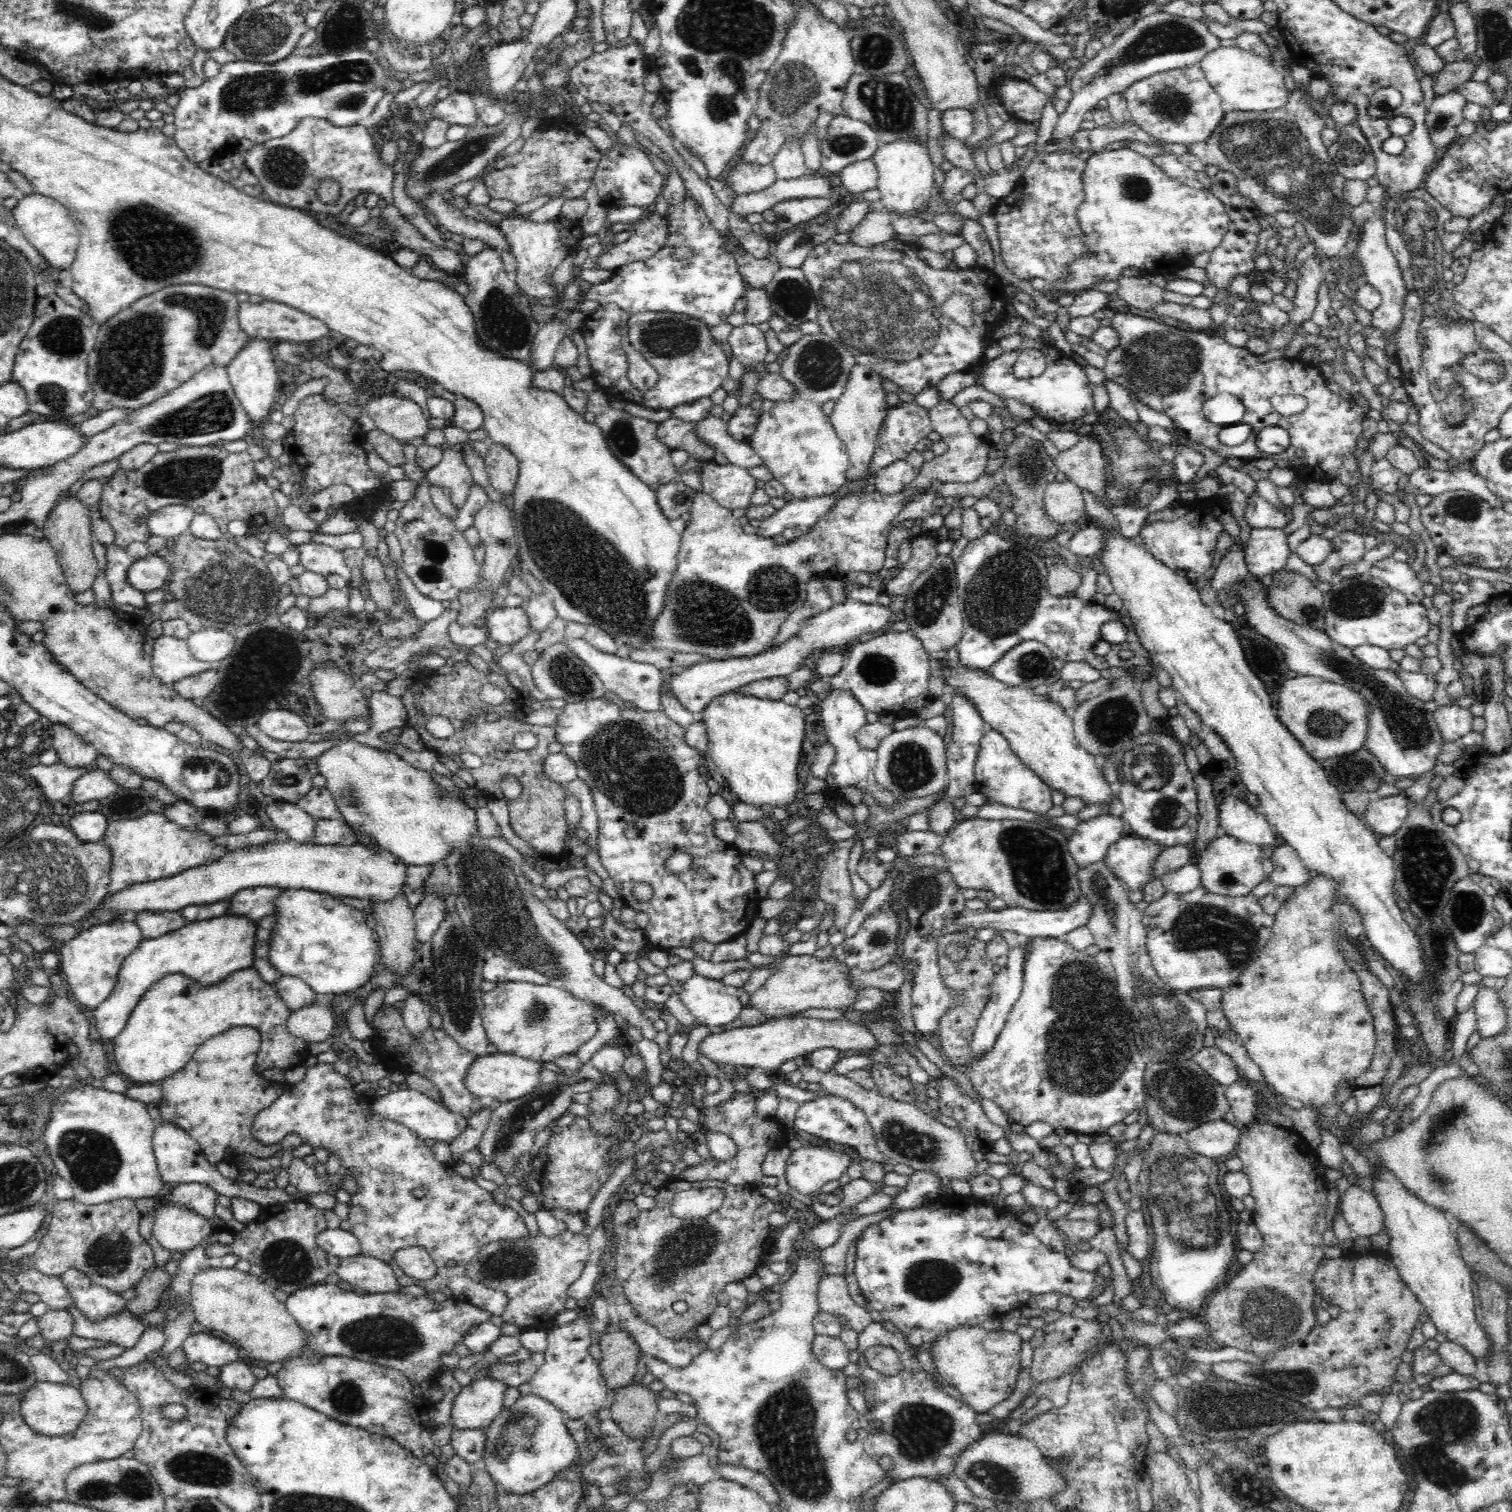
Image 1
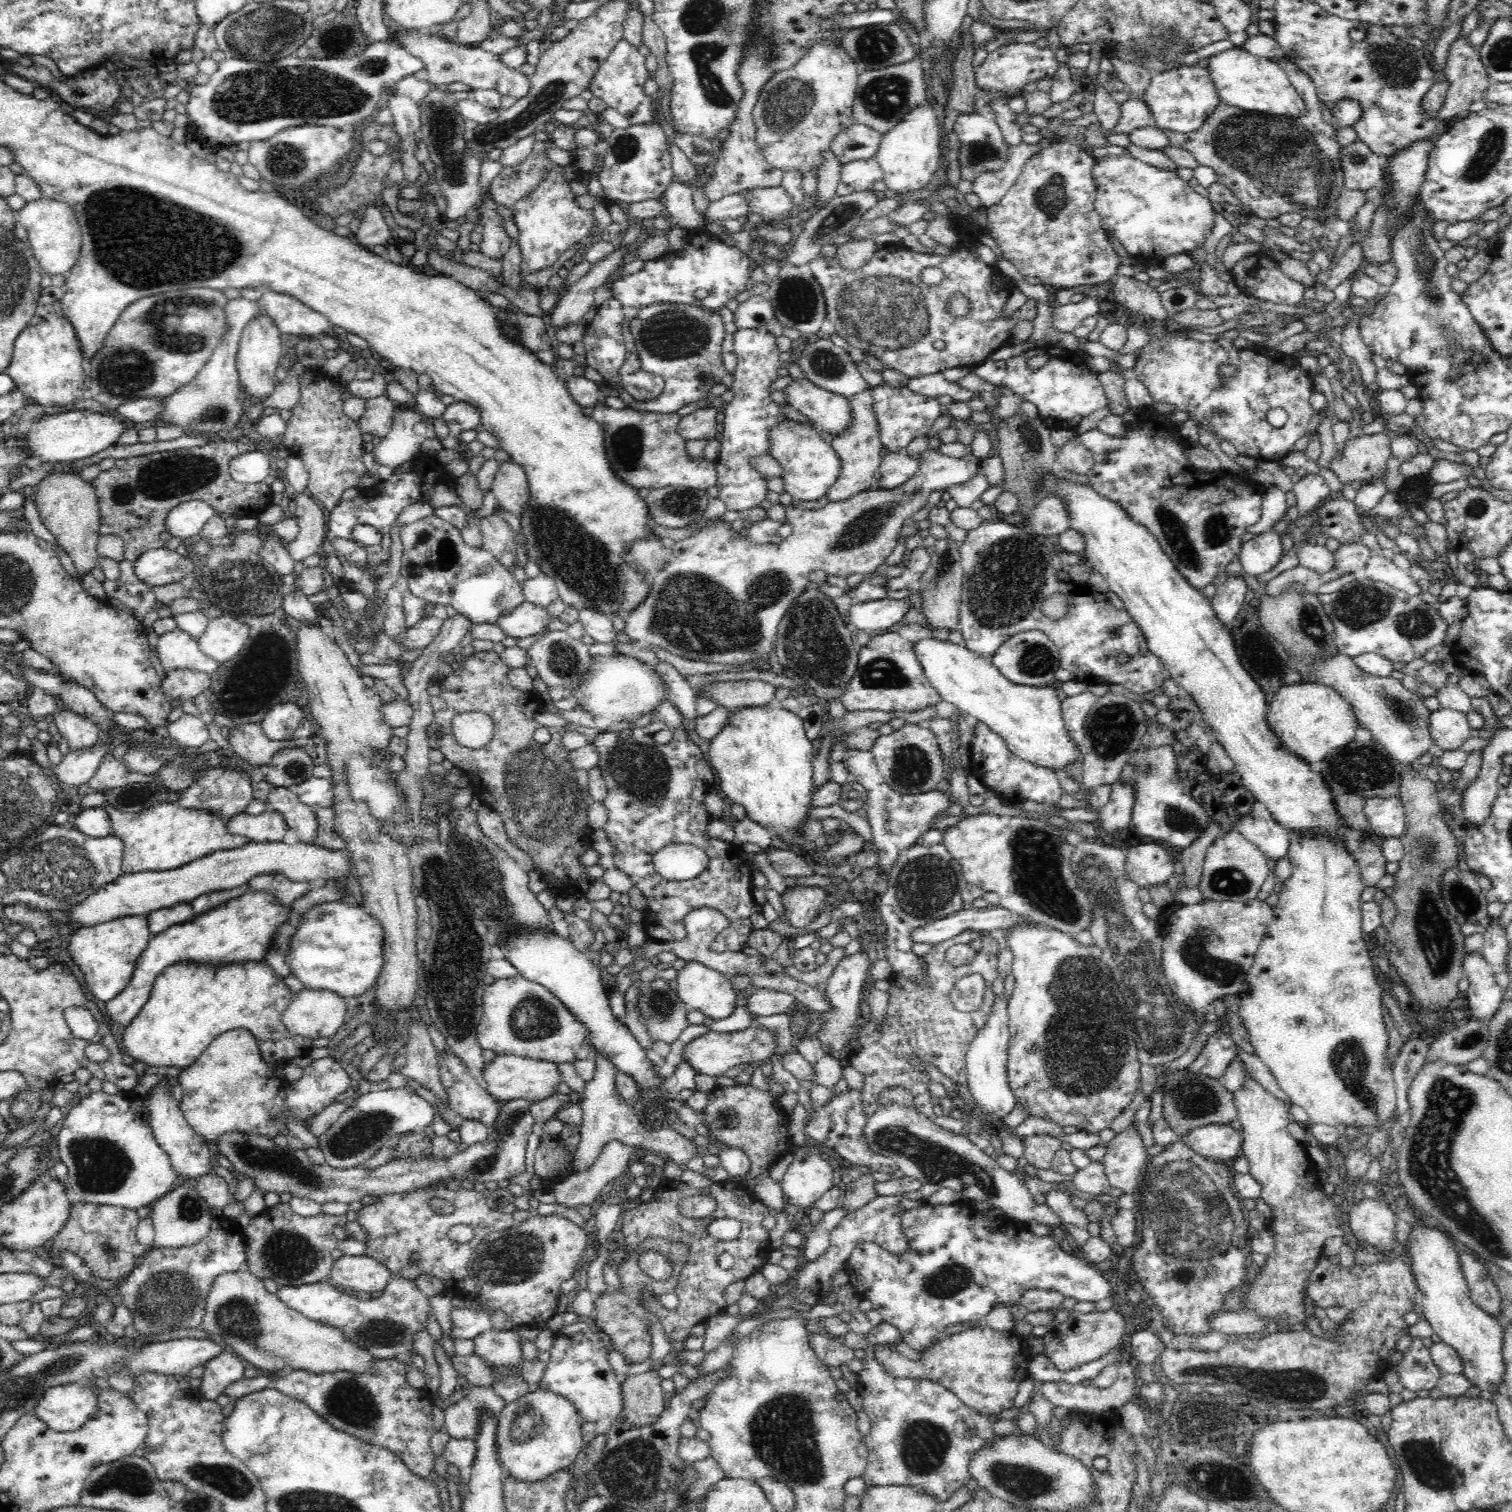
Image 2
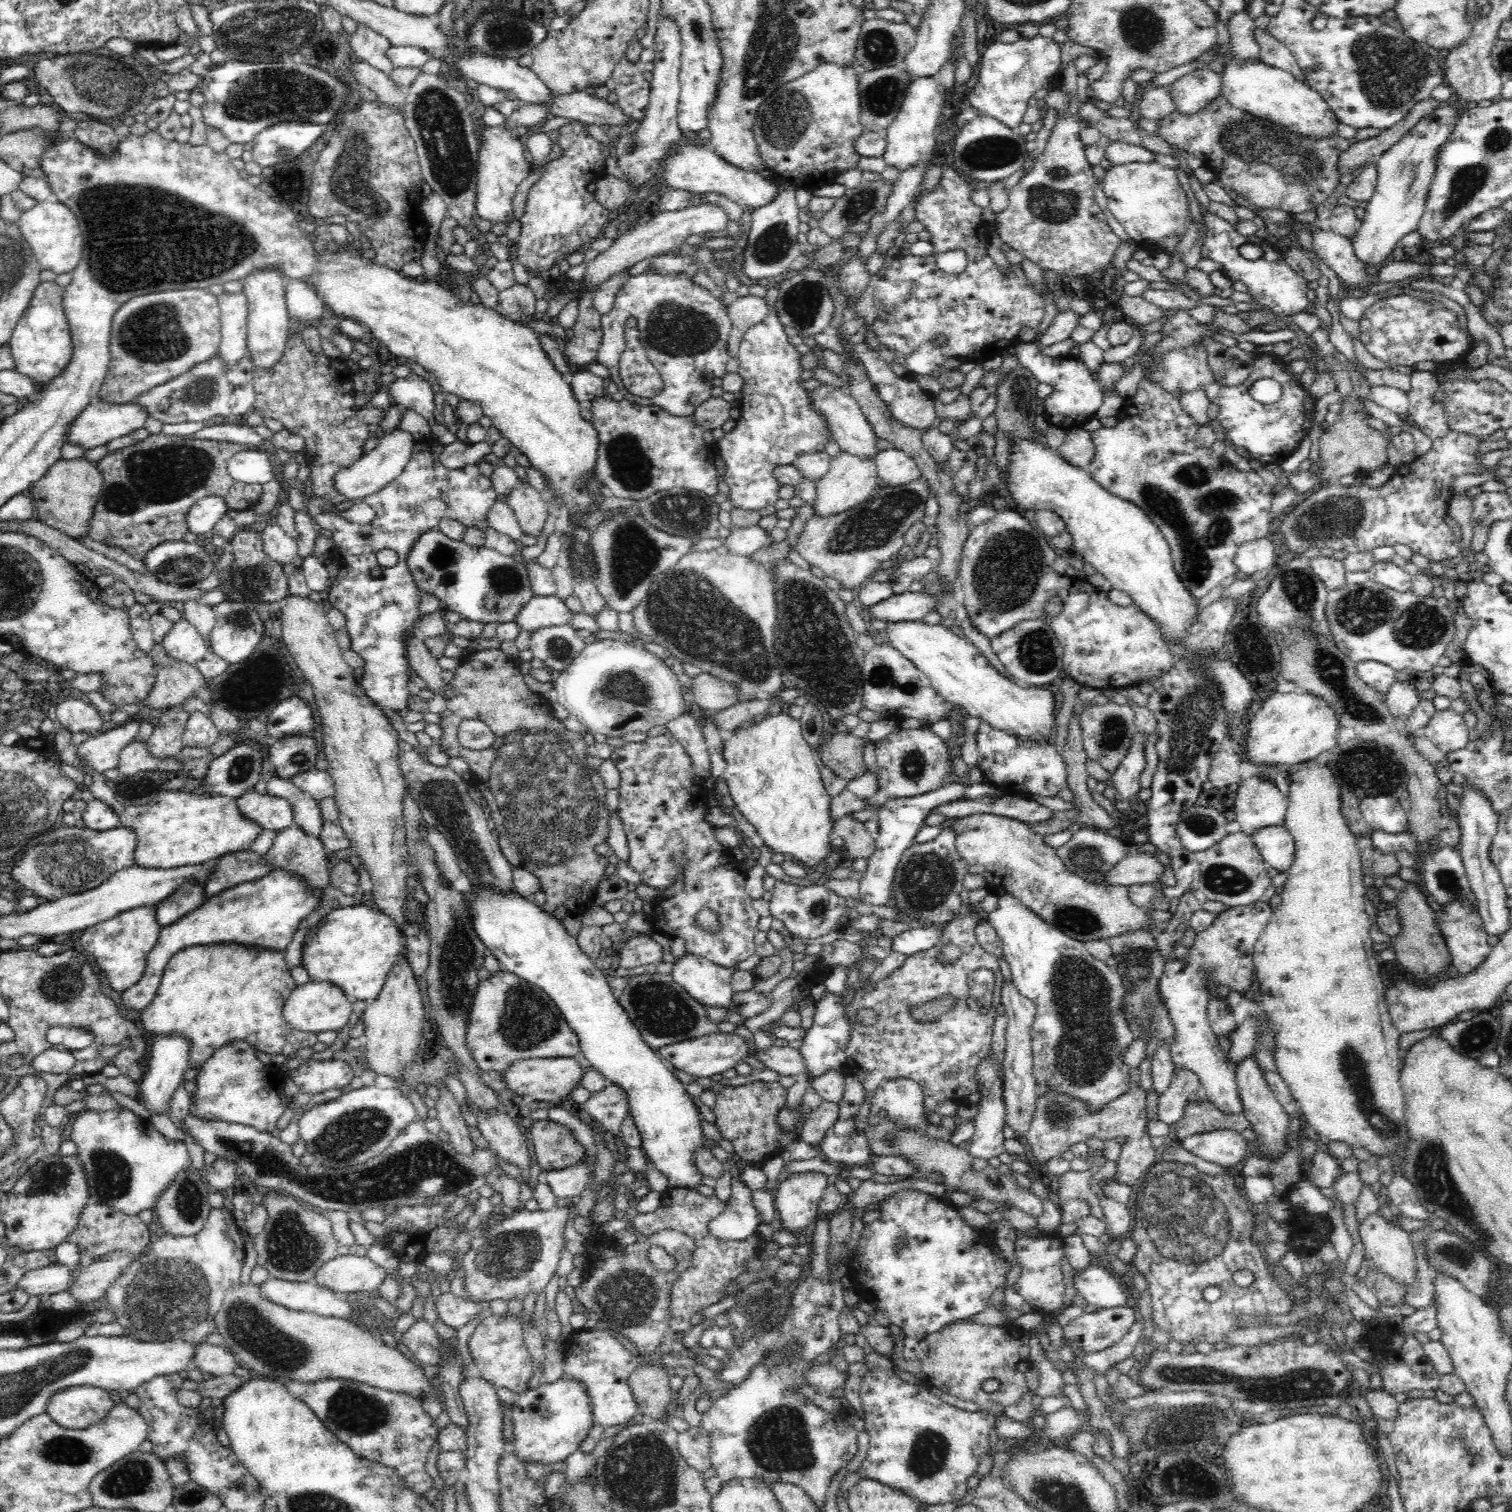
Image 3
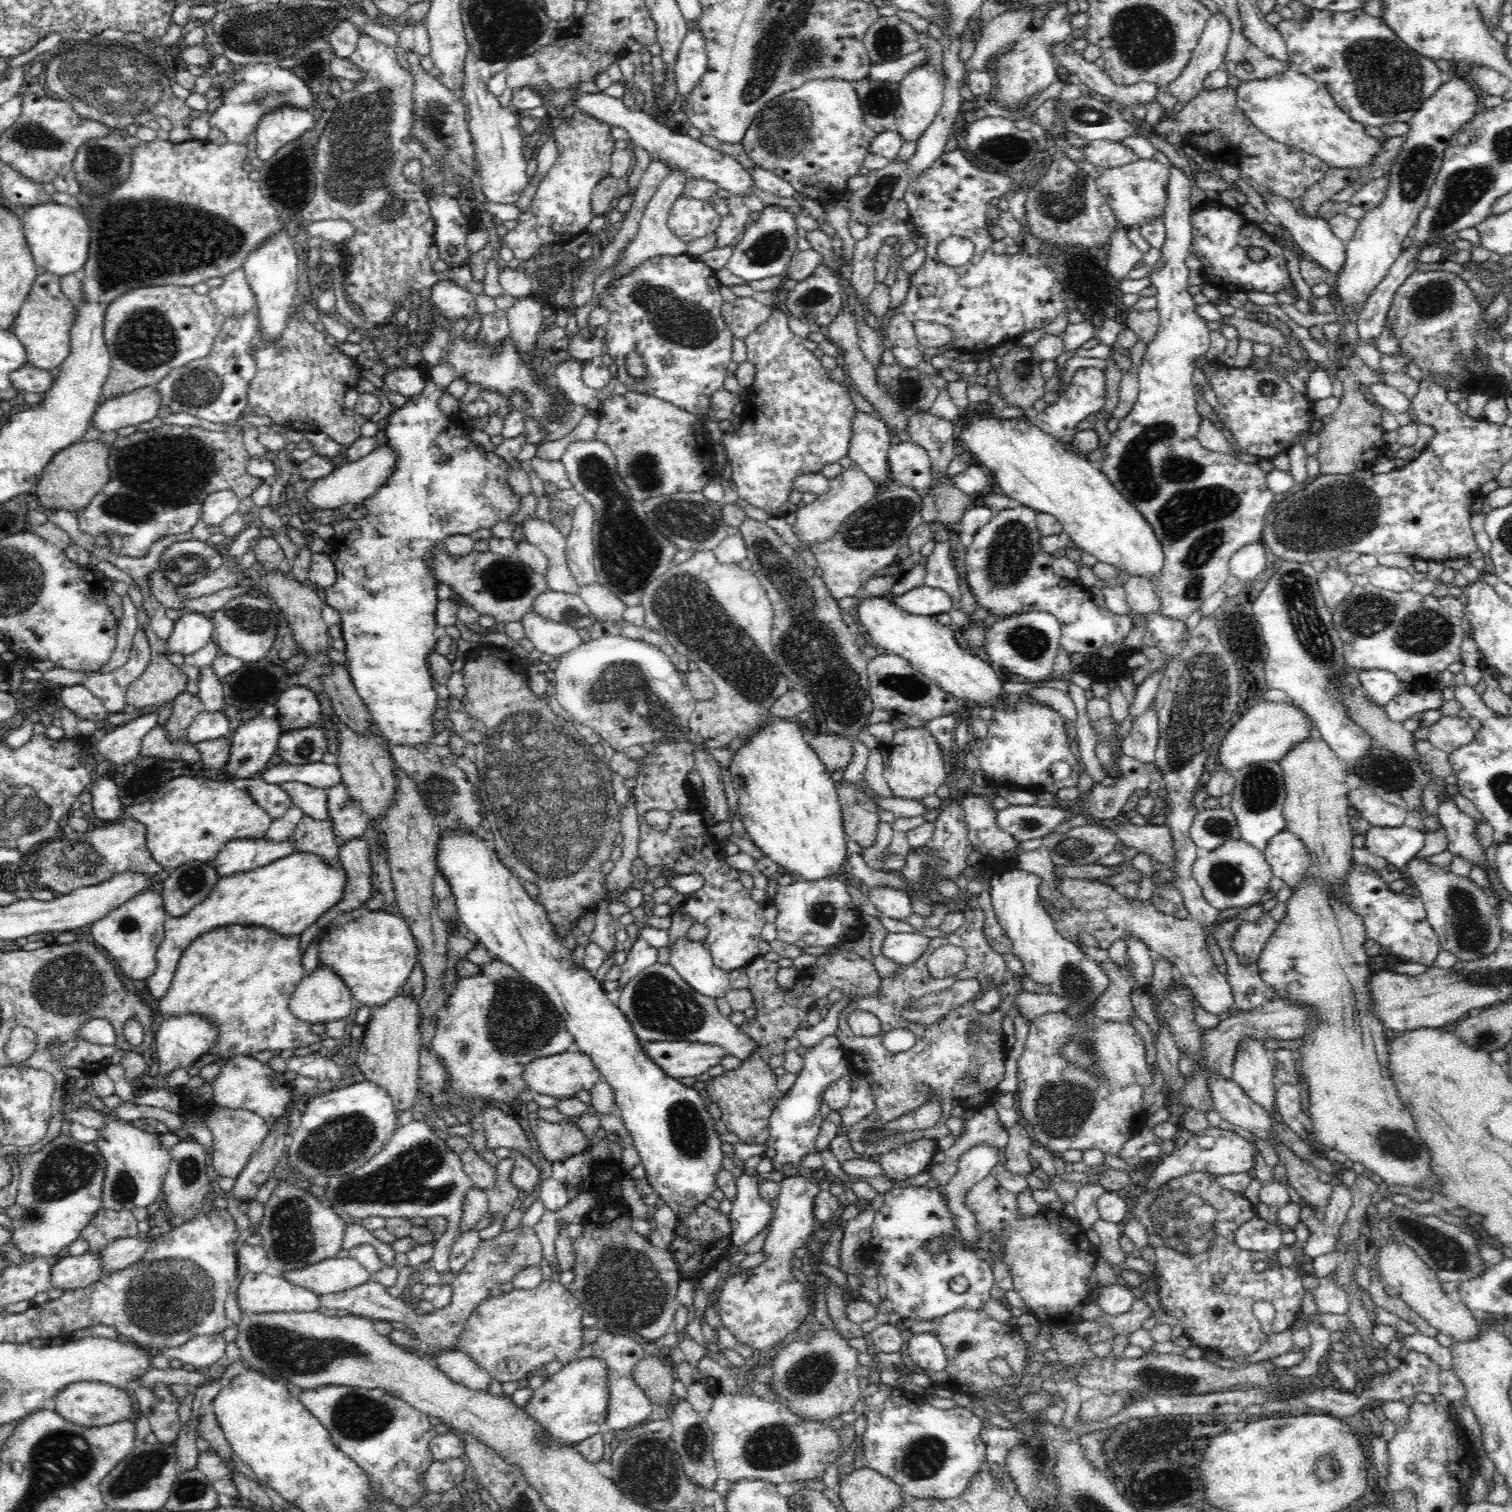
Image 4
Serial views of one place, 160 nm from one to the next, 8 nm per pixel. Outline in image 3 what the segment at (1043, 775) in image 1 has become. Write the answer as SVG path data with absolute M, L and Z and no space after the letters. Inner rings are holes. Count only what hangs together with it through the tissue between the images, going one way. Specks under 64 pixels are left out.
M900 621L887 622L886 626L881 623L881 638L891 643L896 650L899 650L908 660L911 660L915 667L925 673L931 682L932 688L936 690L944 700L962 707L970 716L976 716L983 722L988 723L992 728L1000 732L1008 733L1009 736L1022 738L1022 740L1050 740L1050 730L1054 728L1054 694L1050 689L1044 688L1024 688L1018 686L1012 679L998 674L996 669L988 663L986 657L980 650L967 642L965 638L956 636L953 632L942 624L928 624L924 621Z

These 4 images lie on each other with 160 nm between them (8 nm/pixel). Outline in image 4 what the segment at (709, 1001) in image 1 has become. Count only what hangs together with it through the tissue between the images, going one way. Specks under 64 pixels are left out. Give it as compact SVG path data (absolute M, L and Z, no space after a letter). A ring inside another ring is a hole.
M686 935L677 939L670 947L669 965L680 974L680 977L693 990L703 994L705 997L713 999L722 998L731 990L728 973L720 968L717 968L709 956L708 946L702 945L700 941L691 941L686 938Z

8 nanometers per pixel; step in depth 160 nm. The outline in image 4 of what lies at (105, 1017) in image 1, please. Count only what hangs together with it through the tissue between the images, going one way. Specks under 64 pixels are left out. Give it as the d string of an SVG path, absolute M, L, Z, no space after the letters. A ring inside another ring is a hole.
M294 852L287 858L247 873L219 878L211 894L186 915L167 918L165 936L156 950L157 968L144 981L144 998L159 999L169 989L178 959L196 938L212 929L228 925L266 928L269 932L292 938L302 934L324 912L331 910L344 895L346 875L337 864L331 866L312 852Z

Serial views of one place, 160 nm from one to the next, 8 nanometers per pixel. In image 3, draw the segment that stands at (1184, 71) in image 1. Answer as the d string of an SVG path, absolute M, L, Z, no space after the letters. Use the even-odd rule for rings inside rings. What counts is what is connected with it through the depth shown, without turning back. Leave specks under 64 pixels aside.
M1208 66L1186 74L1166 87L1170 87L1176 111L1181 116L1194 116L1221 93L1221 76Z

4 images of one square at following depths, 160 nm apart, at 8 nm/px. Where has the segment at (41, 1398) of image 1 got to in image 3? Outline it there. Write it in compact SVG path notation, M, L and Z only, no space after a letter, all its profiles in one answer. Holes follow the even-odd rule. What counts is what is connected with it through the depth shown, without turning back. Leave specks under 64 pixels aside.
M72 1386L53 1394L45 1408L60 1428L84 1430L106 1418L116 1400L103 1388Z

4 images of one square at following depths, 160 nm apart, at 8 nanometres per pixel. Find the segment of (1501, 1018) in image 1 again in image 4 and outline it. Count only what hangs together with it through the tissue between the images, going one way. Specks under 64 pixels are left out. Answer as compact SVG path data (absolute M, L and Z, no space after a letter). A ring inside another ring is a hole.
M1418 855L1407 863L1406 868L1424 902L1427 920L1438 935L1440 950L1452 952L1458 961L1470 962L1492 954L1500 946L1503 928L1489 892L1481 890L1468 877L1447 872L1444 867L1432 865Z

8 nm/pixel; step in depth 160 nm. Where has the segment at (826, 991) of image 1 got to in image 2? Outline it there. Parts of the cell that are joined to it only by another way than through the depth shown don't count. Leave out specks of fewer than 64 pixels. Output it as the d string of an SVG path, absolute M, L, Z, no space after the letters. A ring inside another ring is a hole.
M758 989L748 997L745 1005L748 1013L756 1016L776 1016L788 1012L788 1008L794 1004L794 995L788 996L788 992Z

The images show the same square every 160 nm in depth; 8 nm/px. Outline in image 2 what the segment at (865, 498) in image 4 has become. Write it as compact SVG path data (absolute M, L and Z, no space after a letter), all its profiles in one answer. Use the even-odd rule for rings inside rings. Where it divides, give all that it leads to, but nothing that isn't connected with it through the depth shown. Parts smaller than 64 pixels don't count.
M866 386L849 400L852 422L830 437L830 443L838 451L841 462L839 477L831 490L828 490L826 498L830 503L841 502L856 497L859 493L868 491L877 486L874 472L879 470L882 460L882 441L880 441L879 423L875 412L875 400L870 386Z

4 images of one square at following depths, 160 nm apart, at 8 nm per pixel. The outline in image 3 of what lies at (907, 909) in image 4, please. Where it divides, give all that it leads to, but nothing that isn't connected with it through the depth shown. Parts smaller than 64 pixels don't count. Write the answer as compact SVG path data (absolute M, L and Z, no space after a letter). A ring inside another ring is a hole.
M954 778L949 779L940 788L932 792L920 794L910 798L888 798L882 807L876 810L876 817L879 820L880 830L875 837L876 850L869 858L868 869L863 873L860 880L861 898L876 906L886 906L893 899L893 881L902 854L910 846L915 844L915 837L918 831L926 825L931 810L941 804L948 804L955 800L980 800L983 796L992 796L999 799L1004 794L990 782L977 782L969 785L960 784Z

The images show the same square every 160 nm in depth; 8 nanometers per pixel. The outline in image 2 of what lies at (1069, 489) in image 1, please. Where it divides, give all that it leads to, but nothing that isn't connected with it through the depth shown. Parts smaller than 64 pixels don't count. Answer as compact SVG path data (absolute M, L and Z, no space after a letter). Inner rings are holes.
M1049 494L1040 500L1033 509L1027 527L1030 531L1047 537L1058 536L1070 529L1069 512L1064 505L1064 499Z

